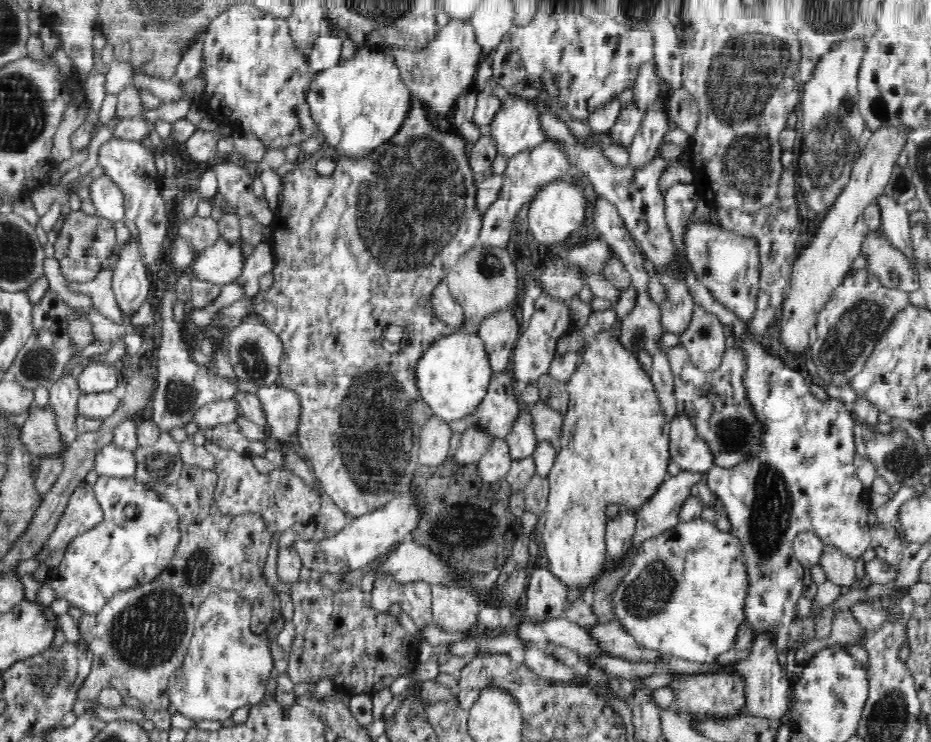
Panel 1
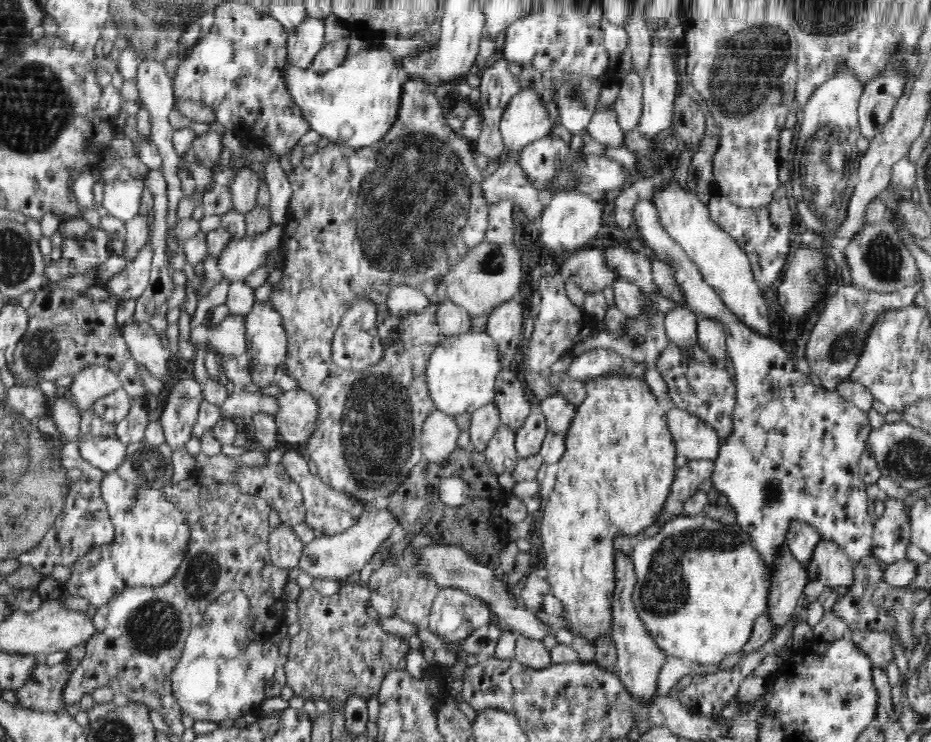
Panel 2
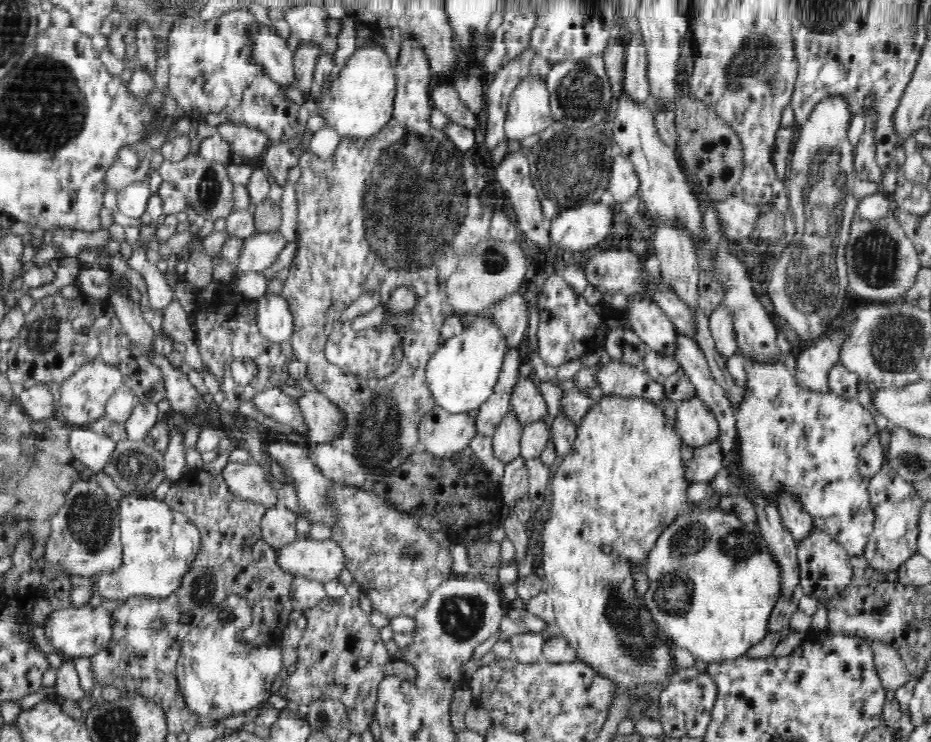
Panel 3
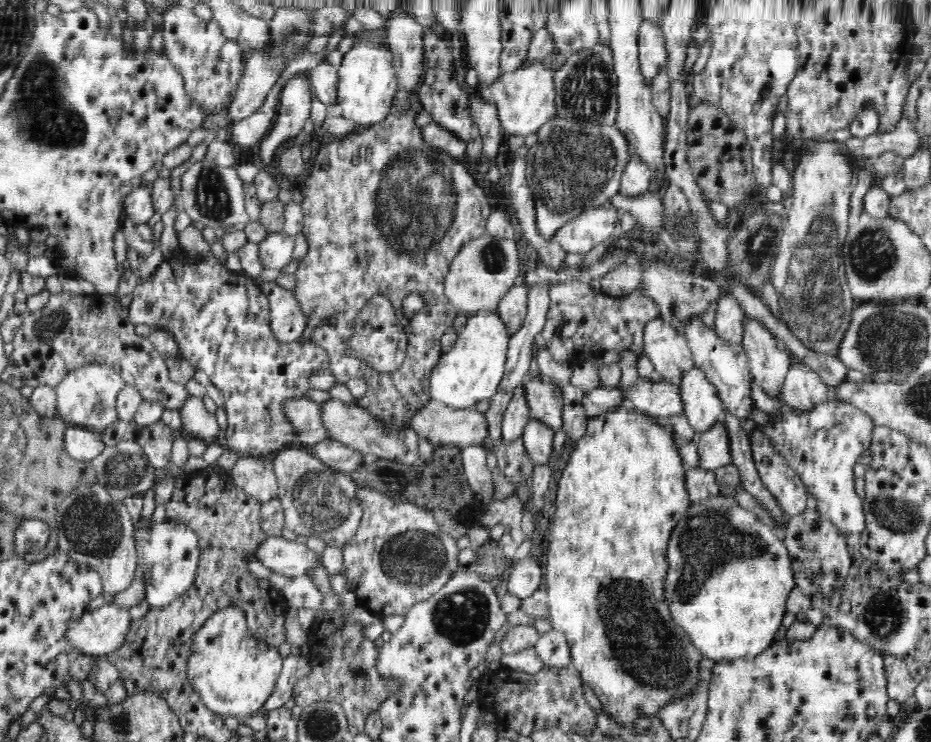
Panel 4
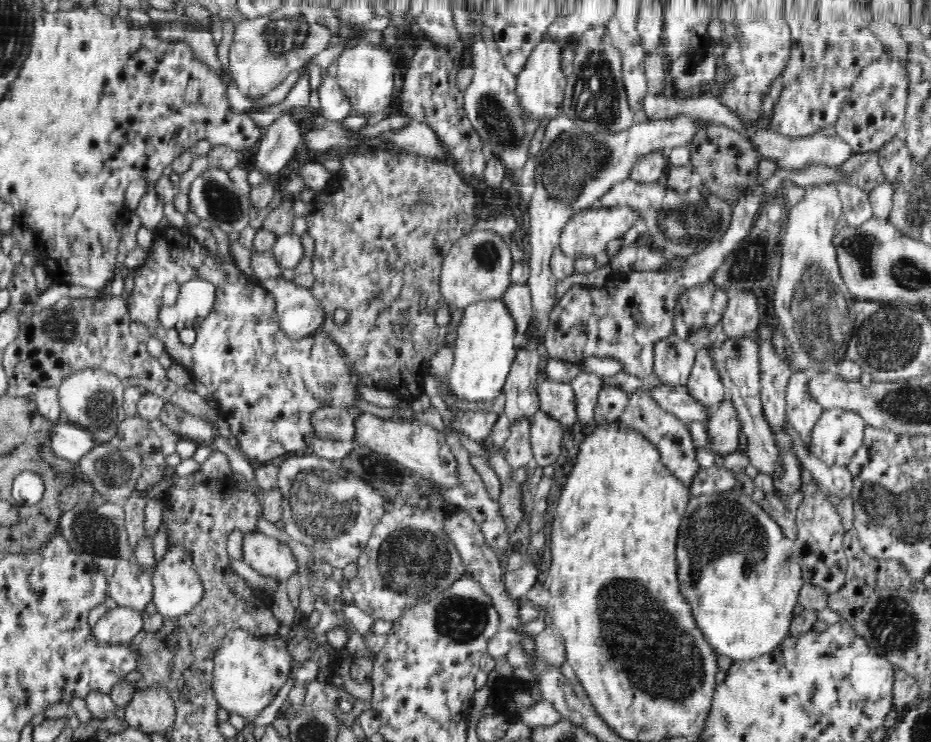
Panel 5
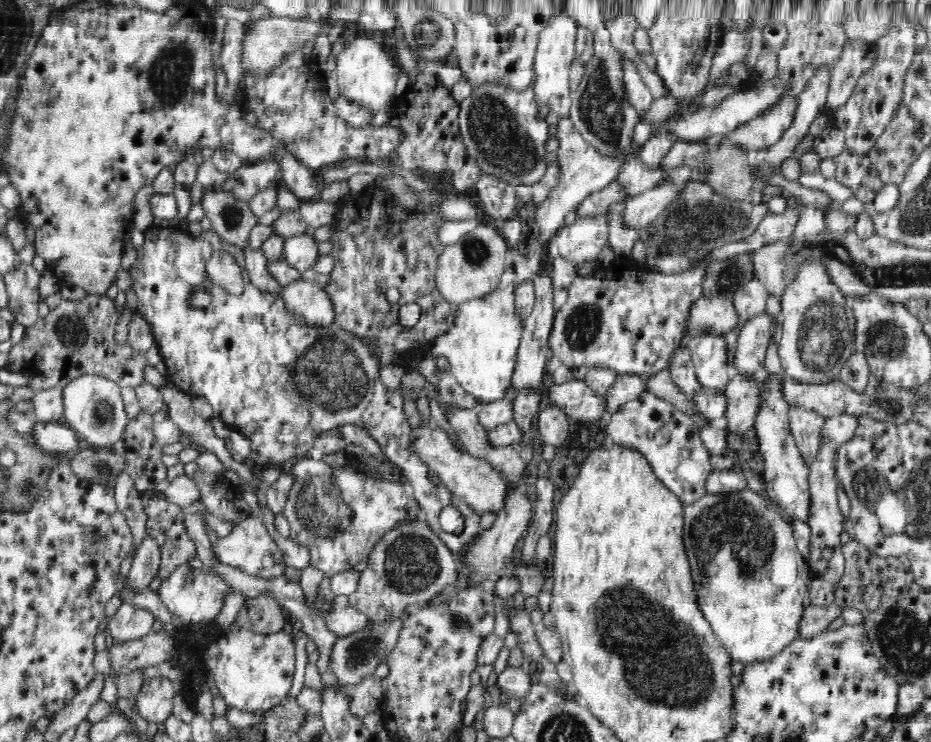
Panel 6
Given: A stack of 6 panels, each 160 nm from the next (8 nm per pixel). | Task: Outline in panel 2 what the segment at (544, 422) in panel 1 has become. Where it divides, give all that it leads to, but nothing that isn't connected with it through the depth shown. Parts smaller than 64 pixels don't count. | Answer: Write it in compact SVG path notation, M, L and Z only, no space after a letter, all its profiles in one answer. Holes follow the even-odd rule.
M553 395L540 401L542 415L546 419L546 429L552 434L566 434L574 414L576 407L558 395Z

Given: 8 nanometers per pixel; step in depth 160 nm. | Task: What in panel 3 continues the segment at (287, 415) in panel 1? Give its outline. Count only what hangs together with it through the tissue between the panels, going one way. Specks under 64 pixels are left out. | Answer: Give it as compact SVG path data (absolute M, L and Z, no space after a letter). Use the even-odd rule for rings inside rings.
M308 390L296 399L309 445L331 441L344 426L344 415L320 392Z

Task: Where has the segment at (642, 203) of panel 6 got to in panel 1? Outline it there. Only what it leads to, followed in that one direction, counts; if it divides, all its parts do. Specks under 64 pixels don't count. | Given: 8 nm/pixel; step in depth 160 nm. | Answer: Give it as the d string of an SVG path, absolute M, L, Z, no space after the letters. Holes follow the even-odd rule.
M566 179L544 183L533 195L528 206L528 226L538 244L564 244L564 238L577 230L585 219L587 206L583 190ZM562 240L562 242L558 242Z

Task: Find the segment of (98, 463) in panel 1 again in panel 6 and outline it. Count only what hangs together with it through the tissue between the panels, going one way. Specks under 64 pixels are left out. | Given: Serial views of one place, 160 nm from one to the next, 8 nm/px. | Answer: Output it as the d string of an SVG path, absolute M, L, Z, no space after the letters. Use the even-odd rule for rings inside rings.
M63 421L42 423L37 422L34 430L34 439L46 451L57 453L75 452L80 448L80 440L76 432Z

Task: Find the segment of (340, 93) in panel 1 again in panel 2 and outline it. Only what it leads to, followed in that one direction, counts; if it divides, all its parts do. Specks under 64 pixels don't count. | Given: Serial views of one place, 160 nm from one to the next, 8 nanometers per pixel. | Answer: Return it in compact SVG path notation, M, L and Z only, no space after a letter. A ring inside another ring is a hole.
M371 46L356 54L346 56L341 64L332 66L324 72L317 73L313 69L289 67L286 70L287 83L296 104L303 110L303 115L313 130L324 140L344 145L350 149L362 149L380 142L398 118L402 100L404 76L396 68L396 60L390 51Z

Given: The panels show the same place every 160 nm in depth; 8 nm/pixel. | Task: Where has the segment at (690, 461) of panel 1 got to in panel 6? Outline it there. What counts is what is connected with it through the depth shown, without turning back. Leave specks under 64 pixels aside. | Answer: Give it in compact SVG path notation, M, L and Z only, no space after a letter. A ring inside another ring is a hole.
M702 332L688 338L687 345L700 387L724 390L732 380L732 372L728 366L727 343L723 336Z

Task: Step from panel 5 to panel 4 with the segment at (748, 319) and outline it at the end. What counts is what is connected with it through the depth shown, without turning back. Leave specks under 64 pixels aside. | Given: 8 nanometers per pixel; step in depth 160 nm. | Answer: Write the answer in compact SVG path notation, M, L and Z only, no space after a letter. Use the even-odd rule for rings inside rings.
M724 292L717 302L715 333L726 343L732 345L741 343L745 318L745 310L739 302L732 295Z

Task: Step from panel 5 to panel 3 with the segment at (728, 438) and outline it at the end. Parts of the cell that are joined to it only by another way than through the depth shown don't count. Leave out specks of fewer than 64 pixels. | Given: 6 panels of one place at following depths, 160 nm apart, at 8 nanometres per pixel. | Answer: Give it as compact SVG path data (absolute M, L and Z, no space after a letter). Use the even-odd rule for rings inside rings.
M718 441L699 449L693 449L692 458L683 462L683 465L686 483L689 486L711 482L724 467L724 458Z

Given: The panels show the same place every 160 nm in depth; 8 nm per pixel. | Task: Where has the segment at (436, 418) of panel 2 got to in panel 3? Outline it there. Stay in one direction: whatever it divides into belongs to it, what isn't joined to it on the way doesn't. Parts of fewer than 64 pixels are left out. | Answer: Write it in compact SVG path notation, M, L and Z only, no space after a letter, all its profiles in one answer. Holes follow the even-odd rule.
M436 406L428 412L419 423L419 440L426 447L425 455L434 454L436 458L448 457L456 452L460 452L469 446L470 440L477 437L474 429L474 418L469 414L449 414L440 406Z

